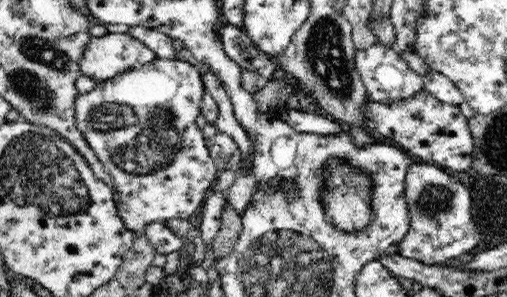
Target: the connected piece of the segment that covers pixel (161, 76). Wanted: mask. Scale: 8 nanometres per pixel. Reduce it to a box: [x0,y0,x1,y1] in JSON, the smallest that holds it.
[73,57,216,233]

